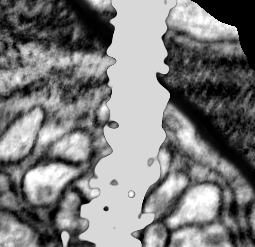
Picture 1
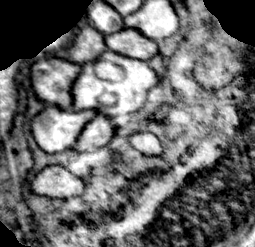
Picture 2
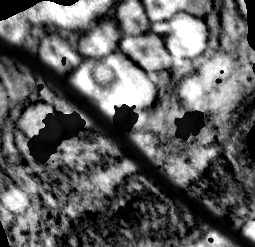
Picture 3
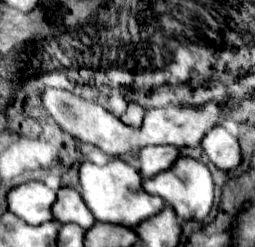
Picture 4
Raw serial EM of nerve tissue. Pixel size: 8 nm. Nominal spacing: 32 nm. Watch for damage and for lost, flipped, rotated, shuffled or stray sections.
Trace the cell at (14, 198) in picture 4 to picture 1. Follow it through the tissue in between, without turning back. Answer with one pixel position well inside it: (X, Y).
(199, 203)

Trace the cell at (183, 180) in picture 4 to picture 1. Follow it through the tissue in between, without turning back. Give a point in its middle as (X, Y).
(44, 182)

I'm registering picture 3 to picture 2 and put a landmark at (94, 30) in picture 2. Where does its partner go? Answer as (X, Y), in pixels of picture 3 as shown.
(113, 28)

